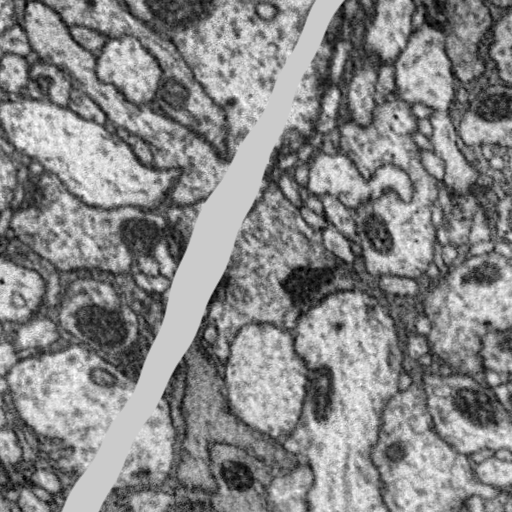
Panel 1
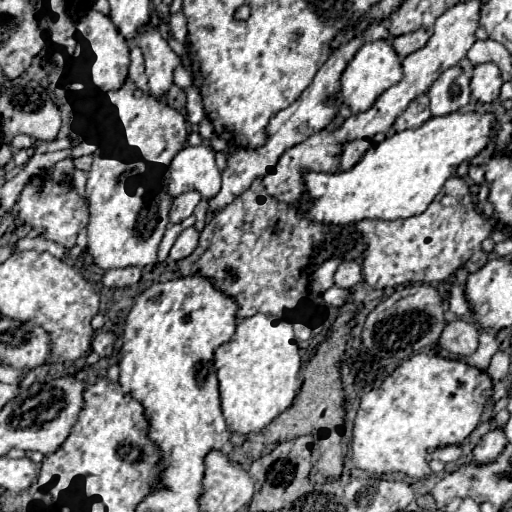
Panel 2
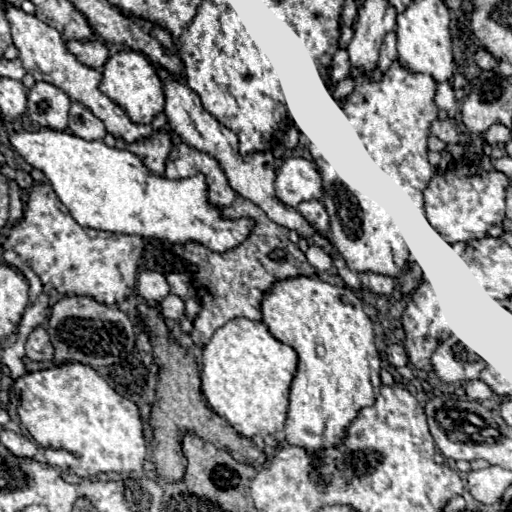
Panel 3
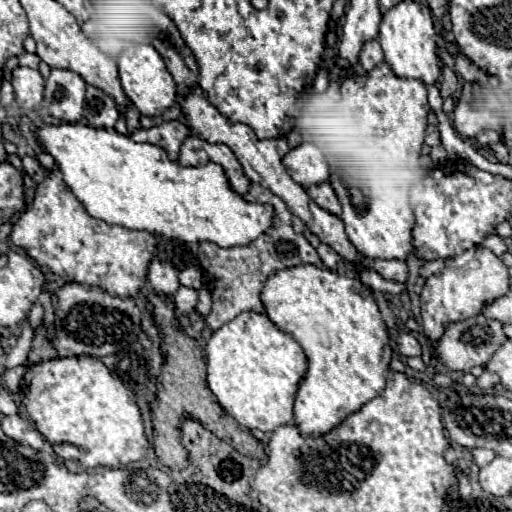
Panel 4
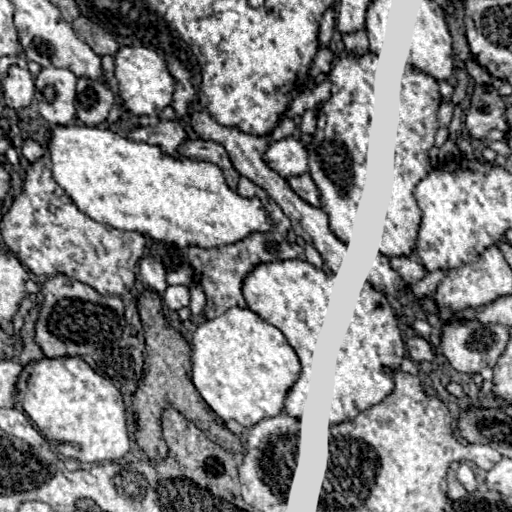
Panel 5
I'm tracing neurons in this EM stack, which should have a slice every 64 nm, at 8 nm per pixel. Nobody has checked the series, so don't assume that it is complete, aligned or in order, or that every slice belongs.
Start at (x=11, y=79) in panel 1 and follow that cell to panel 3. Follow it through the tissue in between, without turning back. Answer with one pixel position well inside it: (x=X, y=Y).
(x=11, y=96)

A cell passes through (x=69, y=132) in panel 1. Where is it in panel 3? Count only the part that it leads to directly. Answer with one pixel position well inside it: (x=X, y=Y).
(x=105, y=188)

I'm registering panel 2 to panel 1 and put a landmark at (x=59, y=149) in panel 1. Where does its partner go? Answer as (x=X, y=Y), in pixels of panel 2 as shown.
(x=441, y=155)

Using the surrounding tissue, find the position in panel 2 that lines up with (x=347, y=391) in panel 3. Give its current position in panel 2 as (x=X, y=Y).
(x=158, y=386)

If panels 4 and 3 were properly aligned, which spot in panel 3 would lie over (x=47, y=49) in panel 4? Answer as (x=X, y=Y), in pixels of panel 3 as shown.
(x=29, y=64)

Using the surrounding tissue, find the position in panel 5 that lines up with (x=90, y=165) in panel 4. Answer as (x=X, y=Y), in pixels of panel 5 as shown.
(x=79, y=163)

